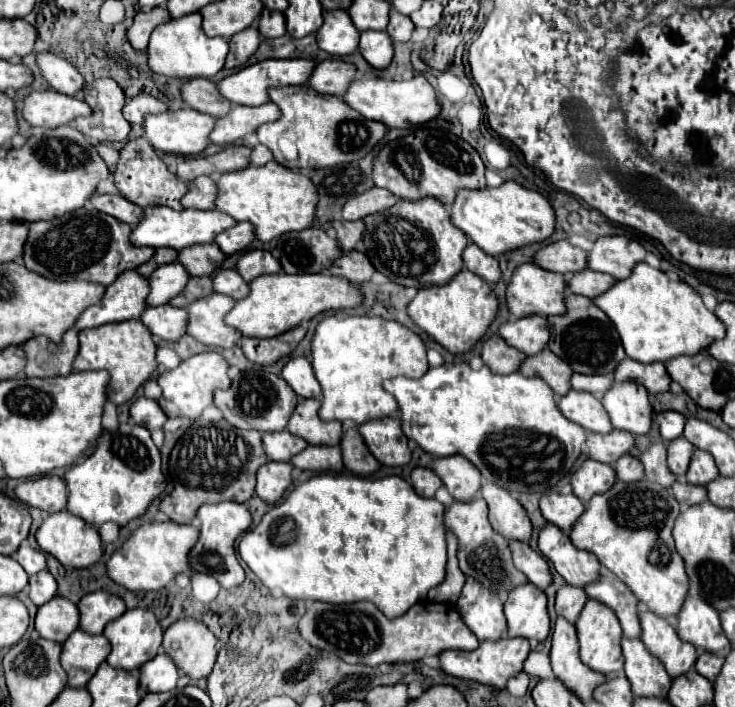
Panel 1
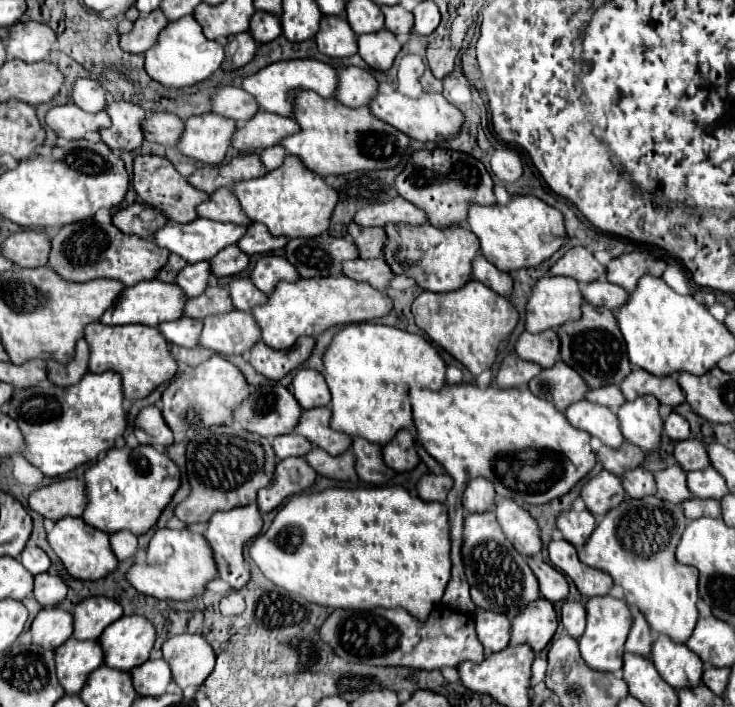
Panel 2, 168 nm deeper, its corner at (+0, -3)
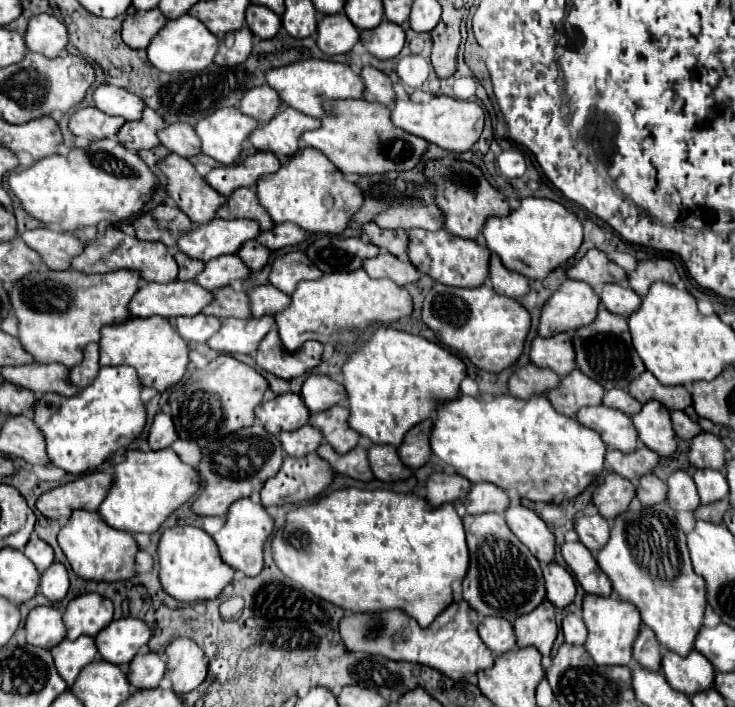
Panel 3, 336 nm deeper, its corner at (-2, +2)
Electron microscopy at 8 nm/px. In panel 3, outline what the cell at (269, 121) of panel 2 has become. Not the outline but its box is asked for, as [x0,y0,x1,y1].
[250,108,320,156]

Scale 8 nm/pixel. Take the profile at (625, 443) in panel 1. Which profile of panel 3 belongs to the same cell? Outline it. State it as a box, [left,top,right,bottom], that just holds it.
[606,446,658,482]

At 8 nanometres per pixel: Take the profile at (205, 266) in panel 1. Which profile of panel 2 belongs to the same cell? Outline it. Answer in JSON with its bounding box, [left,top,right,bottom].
[210,245,250,277]

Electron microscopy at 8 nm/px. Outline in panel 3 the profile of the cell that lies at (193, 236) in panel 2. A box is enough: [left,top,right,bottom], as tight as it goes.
[176,218,260,262]

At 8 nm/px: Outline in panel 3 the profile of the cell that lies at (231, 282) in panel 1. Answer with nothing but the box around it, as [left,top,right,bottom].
[248,284,290,316]

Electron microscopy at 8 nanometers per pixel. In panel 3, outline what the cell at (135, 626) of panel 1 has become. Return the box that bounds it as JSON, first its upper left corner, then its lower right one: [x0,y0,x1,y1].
[96,618,150,666]

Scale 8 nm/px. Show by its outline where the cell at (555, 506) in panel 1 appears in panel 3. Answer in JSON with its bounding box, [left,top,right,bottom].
[574,514,608,554]

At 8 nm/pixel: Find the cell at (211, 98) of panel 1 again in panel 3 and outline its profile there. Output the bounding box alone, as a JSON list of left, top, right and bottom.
[240,84,280,124]

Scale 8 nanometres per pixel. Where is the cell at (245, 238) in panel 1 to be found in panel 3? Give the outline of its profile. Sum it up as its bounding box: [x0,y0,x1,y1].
[256,222,308,250]

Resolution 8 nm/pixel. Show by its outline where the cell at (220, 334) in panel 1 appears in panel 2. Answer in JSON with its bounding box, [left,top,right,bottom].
[200,311,260,355]

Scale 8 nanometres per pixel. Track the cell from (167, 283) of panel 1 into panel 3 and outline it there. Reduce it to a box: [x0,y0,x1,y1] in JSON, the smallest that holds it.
[194,256,250,292]

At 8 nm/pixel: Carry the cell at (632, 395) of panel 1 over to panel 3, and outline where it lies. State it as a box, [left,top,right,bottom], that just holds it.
[632,400,676,456]

